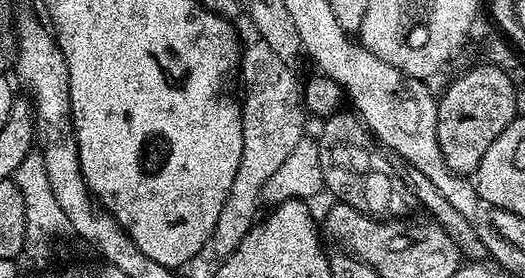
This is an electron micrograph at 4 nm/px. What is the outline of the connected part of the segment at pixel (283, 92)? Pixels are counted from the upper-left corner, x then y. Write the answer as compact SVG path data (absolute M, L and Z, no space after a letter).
M254 42L242 49L241 52L241 107L243 121L241 122L241 162L237 166L237 178L233 178L233 186L225 198L225 206L221 206L221 214L217 214L217 226L213 226L213 234L209 241L209 252L218 258L226 258L241 246L245 234L249 234L251 225L256 223L255 211L261 208L260 196L262 186L285 162L297 142L305 137L303 130L303 116L305 109L301 103L301 84L295 81L292 65L281 62L273 50L262 42Z

